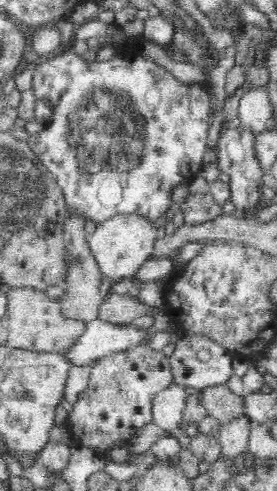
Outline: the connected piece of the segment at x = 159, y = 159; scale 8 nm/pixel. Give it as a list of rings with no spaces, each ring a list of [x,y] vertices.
[[[127,37],[113,57],[101,63],[87,64],[75,51],[66,51],[41,60],[34,67],[34,95],[49,97],[55,113],[42,132],[28,137],[28,144],[63,188],[65,206],[78,209],[83,217],[95,222],[115,213],[137,213],[152,221],[165,214],[171,204],[172,188],[198,174],[208,148],[209,88],[204,82],[179,81],[163,65],[139,53],[133,40]]]

